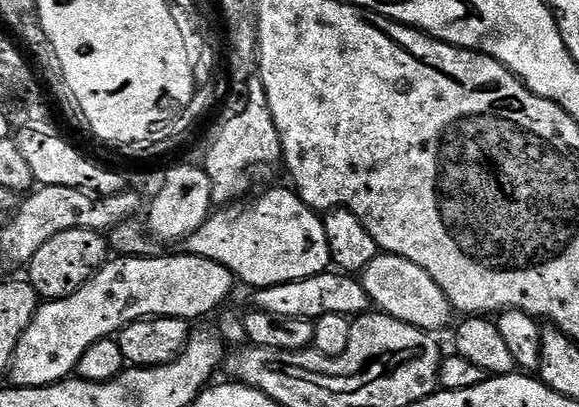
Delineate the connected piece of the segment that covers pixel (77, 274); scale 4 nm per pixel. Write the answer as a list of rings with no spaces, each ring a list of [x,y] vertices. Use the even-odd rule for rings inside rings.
[[[92,229],[61,231],[61,235],[53,235],[53,239],[44,243],[37,255],[33,255],[33,259],[25,266],[25,277],[39,298],[43,301],[56,301],[81,291],[81,287],[85,287],[85,283],[89,283],[89,279],[93,279],[96,271],[107,264],[108,260],[109,241],[104,234]]]

